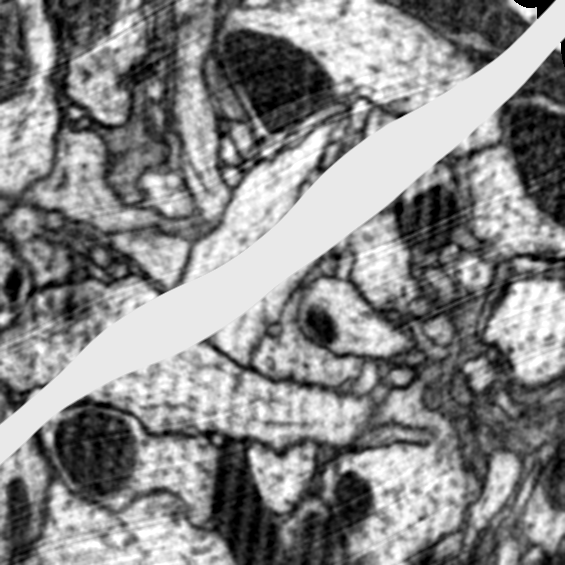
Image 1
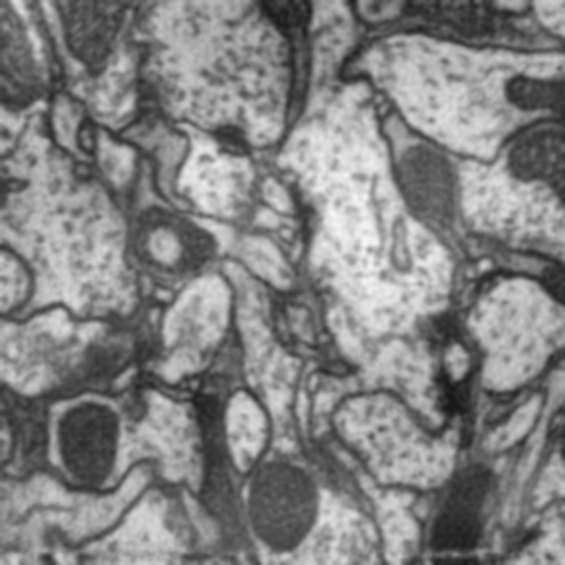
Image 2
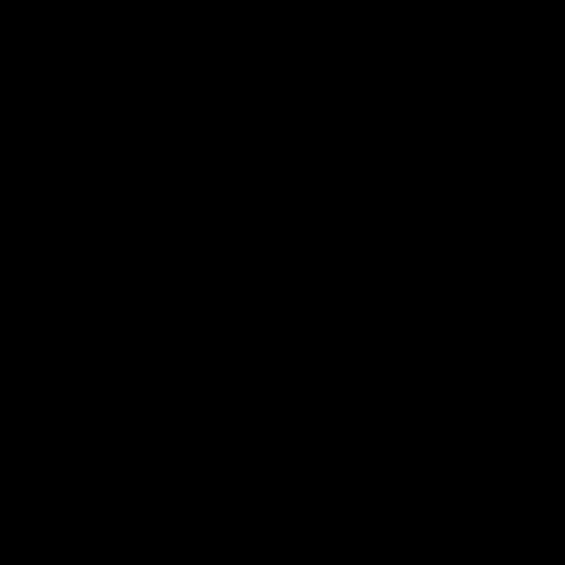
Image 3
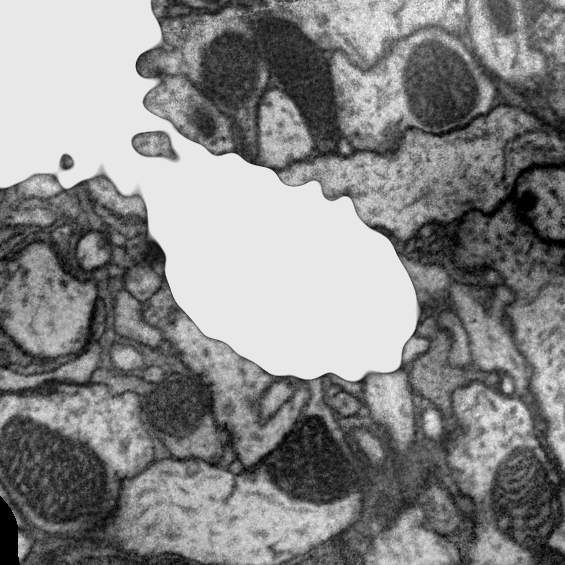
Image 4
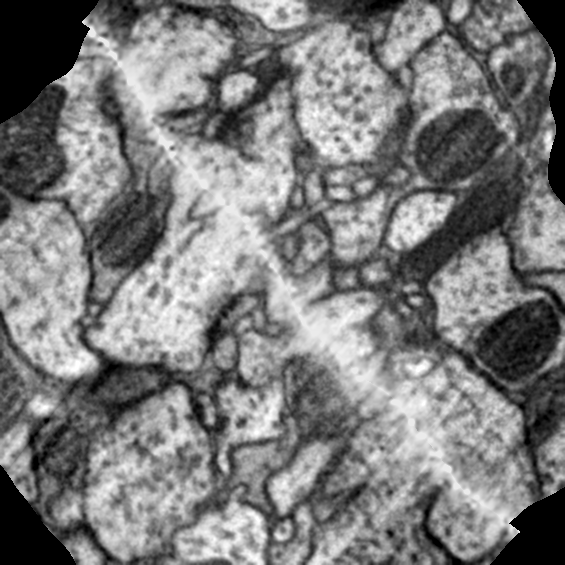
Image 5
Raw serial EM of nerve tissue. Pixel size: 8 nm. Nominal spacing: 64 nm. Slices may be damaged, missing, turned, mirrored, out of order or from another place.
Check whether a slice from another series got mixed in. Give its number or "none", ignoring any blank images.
none

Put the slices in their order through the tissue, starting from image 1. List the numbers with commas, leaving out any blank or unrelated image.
1, 4, 5, 2

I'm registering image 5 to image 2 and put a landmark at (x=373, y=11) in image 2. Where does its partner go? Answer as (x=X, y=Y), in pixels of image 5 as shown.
(x=16, y=375)

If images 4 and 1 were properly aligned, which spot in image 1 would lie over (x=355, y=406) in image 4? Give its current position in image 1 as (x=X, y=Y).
(x=229, y=129)

